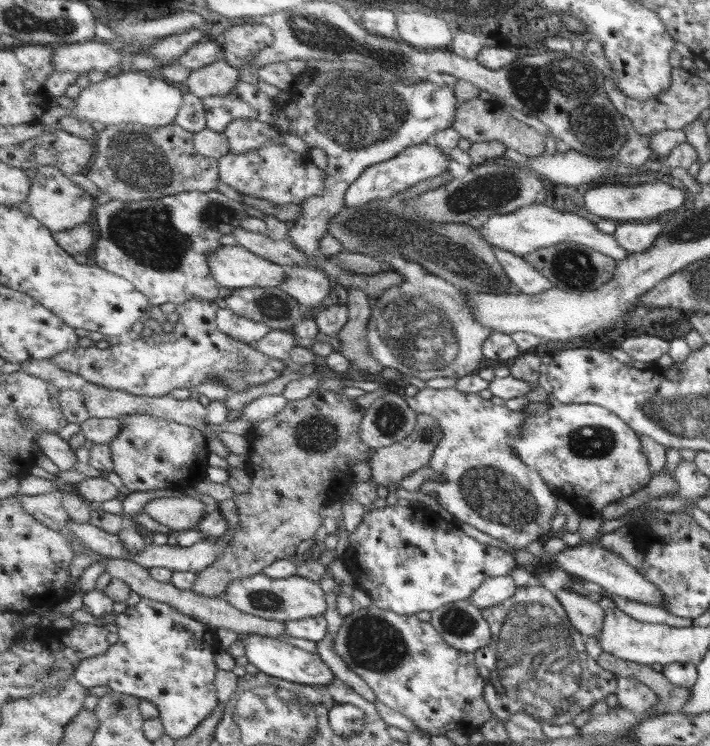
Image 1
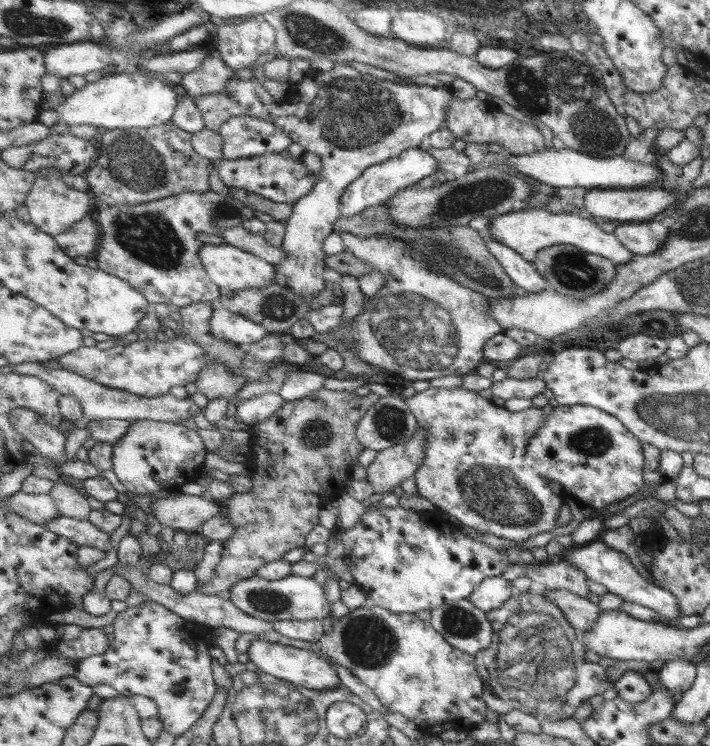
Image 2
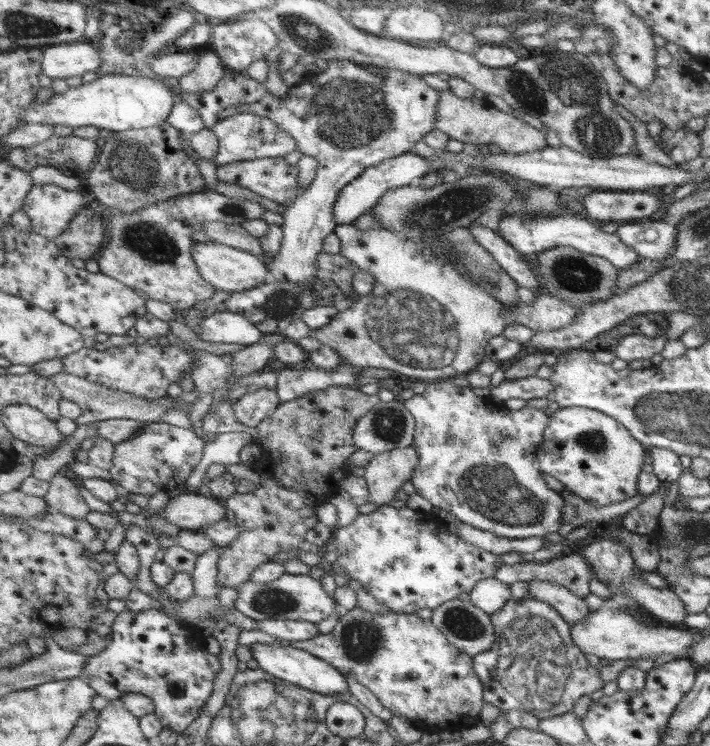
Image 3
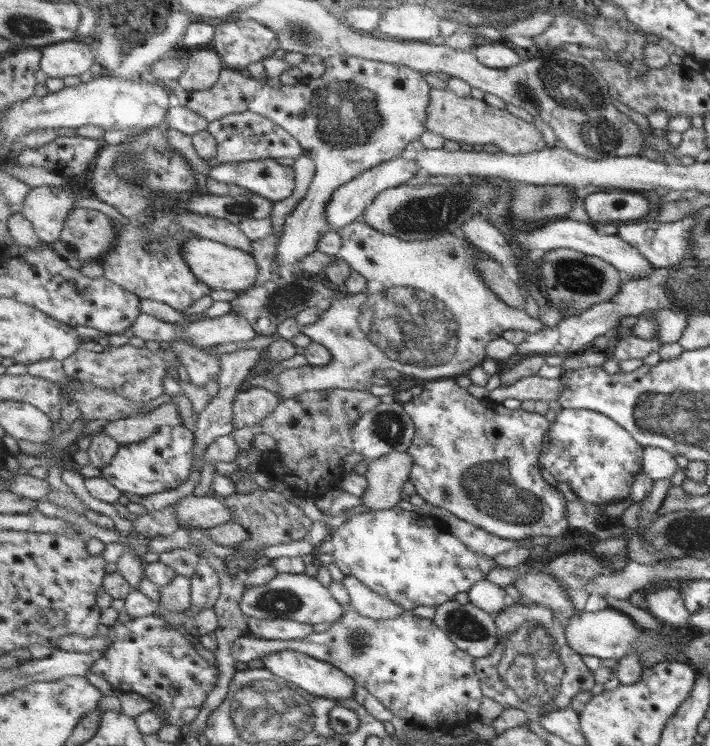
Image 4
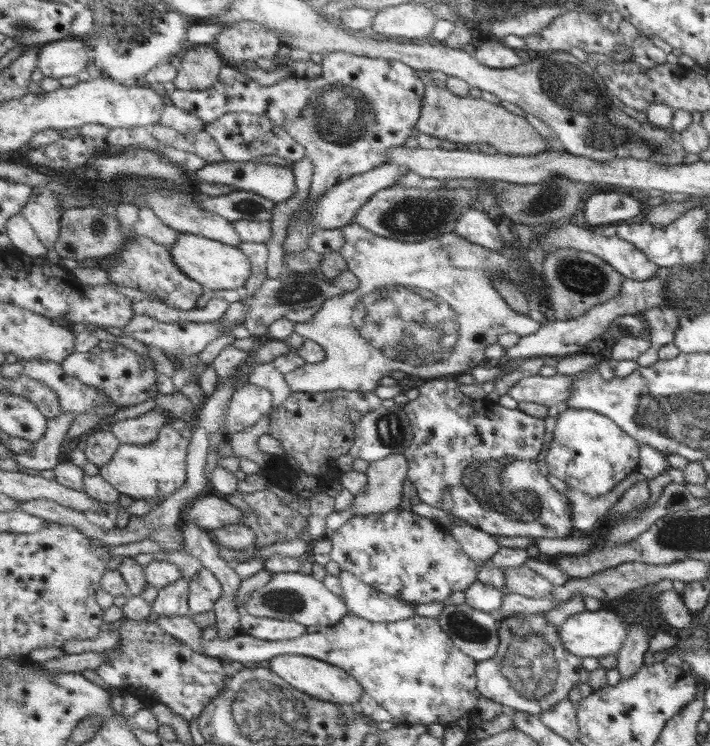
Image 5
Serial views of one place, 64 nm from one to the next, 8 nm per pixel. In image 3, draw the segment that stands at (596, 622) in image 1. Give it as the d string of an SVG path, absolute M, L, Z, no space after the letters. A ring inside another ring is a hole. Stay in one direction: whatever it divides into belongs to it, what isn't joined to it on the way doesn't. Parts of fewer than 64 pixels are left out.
M533 579L529 583L529 597L551 604L571 627L589 616L589 606L584 598L577 597L565 586L547 579Z

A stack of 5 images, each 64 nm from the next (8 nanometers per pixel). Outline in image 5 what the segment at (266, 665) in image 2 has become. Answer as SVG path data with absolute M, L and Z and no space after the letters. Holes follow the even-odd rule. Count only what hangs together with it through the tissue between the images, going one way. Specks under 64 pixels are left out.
M283 654L274 657L269 665L271 671L274 671L281 680L284 680L288 687L295 687L305 694L319 698L319 700L325 700L325 702L335 702L339 706L349 704L349 706L356 707L357 702L362 700L363 694L366 692L363 685L342 667L334 666L317 658L300 656L300 654Z

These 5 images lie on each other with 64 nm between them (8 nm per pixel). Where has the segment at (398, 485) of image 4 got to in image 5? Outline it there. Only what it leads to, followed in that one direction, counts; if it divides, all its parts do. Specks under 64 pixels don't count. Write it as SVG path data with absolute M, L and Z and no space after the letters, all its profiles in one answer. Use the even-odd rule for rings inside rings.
M405 454L389 457L369 464L368 486L365 492L354 495L350 509L355 515L385 514L399 508L404 496L410 463Z

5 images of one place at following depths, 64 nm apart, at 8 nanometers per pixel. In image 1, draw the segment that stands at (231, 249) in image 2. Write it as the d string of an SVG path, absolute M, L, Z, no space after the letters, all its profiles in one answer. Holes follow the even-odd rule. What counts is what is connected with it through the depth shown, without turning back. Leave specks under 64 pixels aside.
M221 245L218 250L210 252L209 264L215 279L225 289L250 288L253 290L258 288L280 287L287 280L285 268L239 245Z

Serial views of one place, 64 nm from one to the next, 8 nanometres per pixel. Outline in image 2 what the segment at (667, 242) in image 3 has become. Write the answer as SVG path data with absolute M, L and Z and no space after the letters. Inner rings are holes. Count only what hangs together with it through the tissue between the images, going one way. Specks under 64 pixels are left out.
M648 220L631 224L619 224L614 233L619 242L627 247L634 255L644 256L656 254L663 247L670 234L670 228L661 222Z

